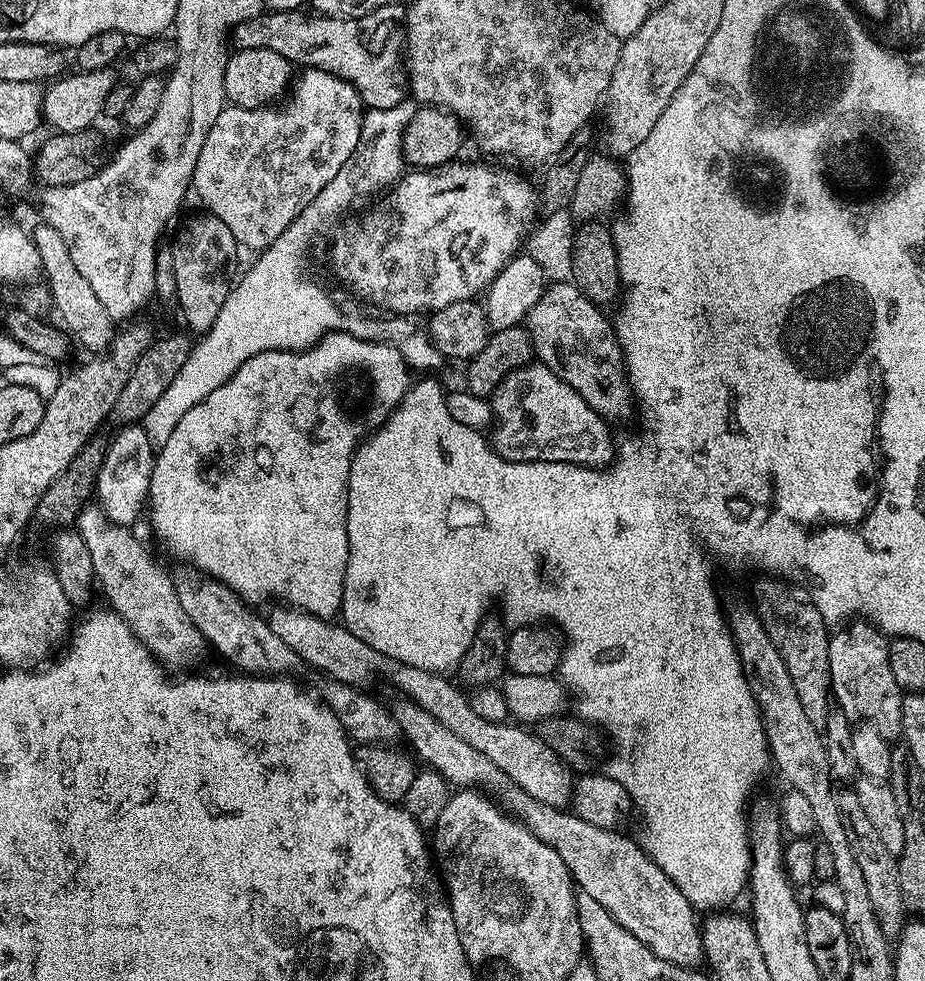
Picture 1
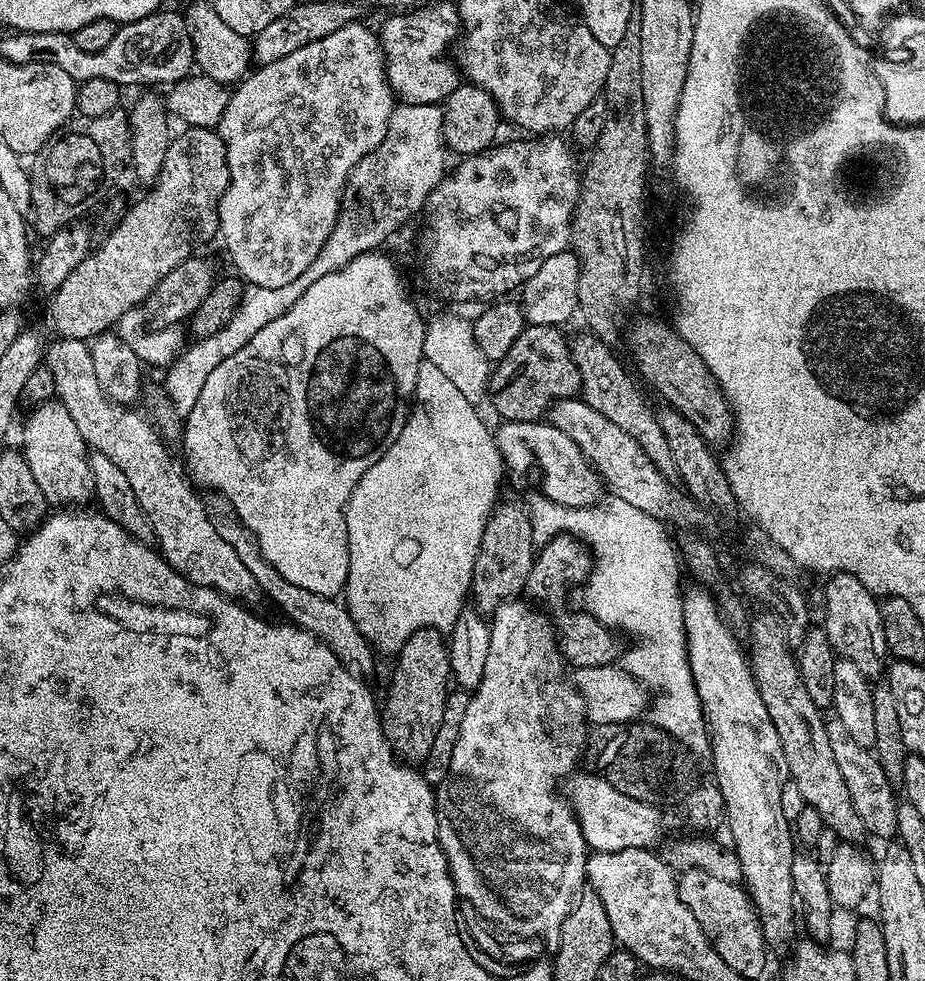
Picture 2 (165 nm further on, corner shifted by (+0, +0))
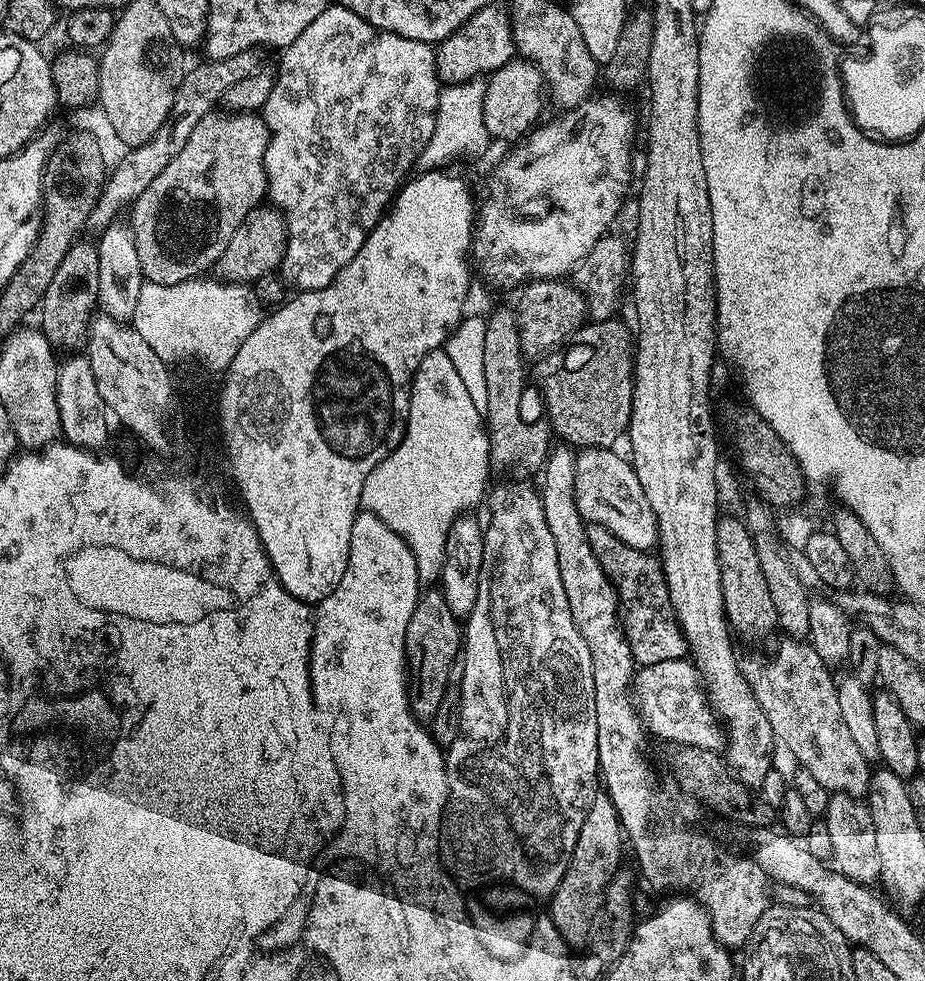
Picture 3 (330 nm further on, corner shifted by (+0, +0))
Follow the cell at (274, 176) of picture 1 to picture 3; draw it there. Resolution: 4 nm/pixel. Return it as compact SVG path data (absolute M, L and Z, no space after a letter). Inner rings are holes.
M338 2L329 3L328 8L322 10L322 14L318 14L318 18L314 18L314 22L310 22L310 26L306 26L306 30L302 30L302 34L298 34L298 38L294 38L294 42L290 42L279 56L280 68L275 69L274 90L270 90L270 98L266 98L262 109L269 135L264 151L264 169L268 175L266 196L284 215L288 227L288 241L278 269L279 275L283 276L285 285L292 287L293 284L293 289L316 292L320 288L330 286L330 282L334 282L334 278L351 262L354 254L358 254L358 250L372 233L372 227L380 221L391 205L406 177L417 167L417 160L430 142L430 134L434 132L436 112L440 109L438 98L442 85L436 76L436 53L433 45L402 38L393 32L381 32L370 22L358 18L358 14L343 8Z

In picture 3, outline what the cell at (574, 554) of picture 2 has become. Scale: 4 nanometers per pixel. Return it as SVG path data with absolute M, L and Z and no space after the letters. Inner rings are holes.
M589 523L587 529L588 541L594 554L604 562L608 562L612 556L610 575L613 581L632 580L632 584L621 583L618 588L620 625L624 628L624 637L632 651L632 659L640 666L685 659L689 655L688 643L670 602L670 590L659 555L626 545L605 525Z

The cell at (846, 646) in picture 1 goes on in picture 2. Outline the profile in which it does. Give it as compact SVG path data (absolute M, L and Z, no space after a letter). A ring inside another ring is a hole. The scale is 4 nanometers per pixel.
M833 572L825 580L828 581L824 584L822 627L833 652L839 659L854 662L854 666L858 666L858 670L862 670L866 677L875 678L879 672L881 675L890 657L877 597L852 574Z

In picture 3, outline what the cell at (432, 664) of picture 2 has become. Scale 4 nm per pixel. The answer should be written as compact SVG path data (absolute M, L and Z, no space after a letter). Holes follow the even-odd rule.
M421 591L420 601L414 606L414 614L410 614L410 626L406 626L406 646L404 647L404 663L408 670L408 701L412 712L421 722L431 721L442 702L442 694L446 694L446 686L450 678L450 666L462 652L462 624L446 606L443 591Z

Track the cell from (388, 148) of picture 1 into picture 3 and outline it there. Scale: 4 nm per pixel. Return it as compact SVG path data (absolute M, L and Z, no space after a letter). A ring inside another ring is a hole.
M477 78L474 80L464 80L461 84L449 84L447 86L441 87L440 89L440 97L438 98L438 106L440 109L436 112L436 125L434 126L434 132L430 134L430 142L424 147L422 150L422 154L419 156L417 160L417 167L421 171L437 171L447 167L455 156L480 156L484 151L487 150L488 144L490 145L490 137L488 135L488 131L486 130L486 120L482 118L482 102L486 96L486 83L483 79Z

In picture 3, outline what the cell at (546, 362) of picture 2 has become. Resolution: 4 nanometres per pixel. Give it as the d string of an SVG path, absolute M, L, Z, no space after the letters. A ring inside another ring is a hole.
M613 318L611 320L597 320L595 322L585 323L584 327L576 333L574 342L567 346L561 347L559 350L549 352L547 356L537 359L536 364L536 384L540 387L540 392L544 395L544 408L548 411L546 417L547 423L550 425L551 431L556 432L561 436L565 445L571 446L576 450L583 450L586 448L612 448L616 443L615 440L625 435L628 431L628 423L632 417L632 386L634 383L634 336L626 325L620 321L620 318Z

